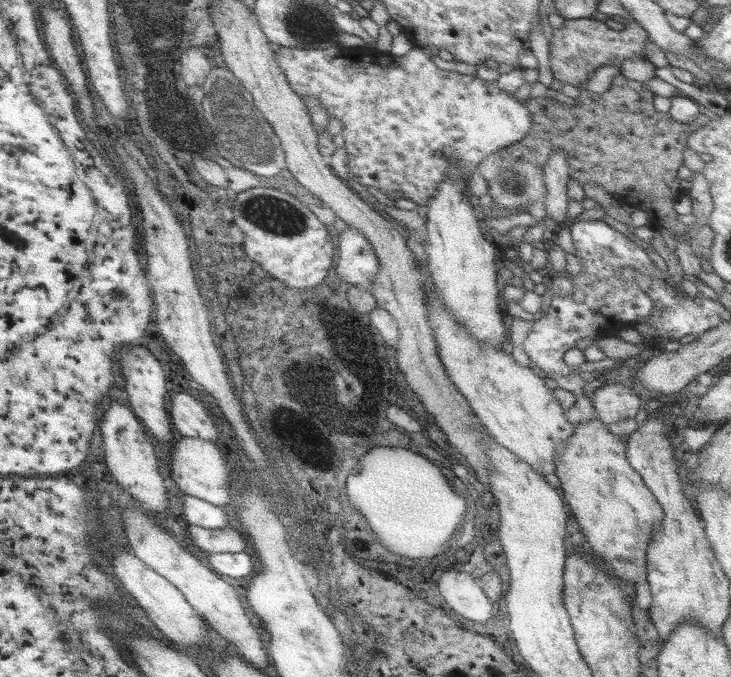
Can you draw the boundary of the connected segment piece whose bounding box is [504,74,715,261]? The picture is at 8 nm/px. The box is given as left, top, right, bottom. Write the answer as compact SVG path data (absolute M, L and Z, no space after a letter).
M622 74L614 77L612 86L606 90L605 94L594 94L588 91L586 84L578 84L576 87L580 91L576 105L565 105L552 99L542 98L530 98L524 101L524 105L532 115L532 126L524 139L504 150L505 156L526 160L543 169L552 154L557 150L563 150L567 156L569 176L576 182L580 185L602 186L621 203L628 203L630 207L648 214L648 224L651 224L655 230L666 230L677 241L687 236L687 242L691 244L694 254L700 259L706 258L709 261L714 231L706 224L688 232L687 224L678 220L674 210L678 190L681 189L681 179L678 178L677 172L678 168L684 164L682 152L687 147L688 136L708 124L707 116L700 113L698 118L690 124L675 122L668 116L668 113L659 113L655 110L653 106L655 96L643 84L629 80Z

